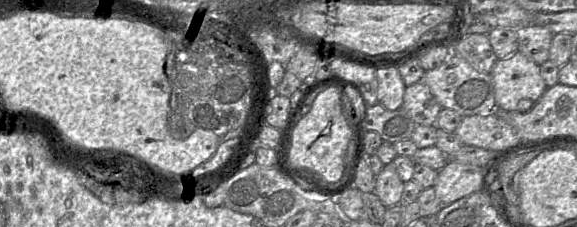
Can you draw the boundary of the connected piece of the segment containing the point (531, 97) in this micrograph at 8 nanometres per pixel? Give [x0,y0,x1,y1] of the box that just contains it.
[490,51,547,112]

